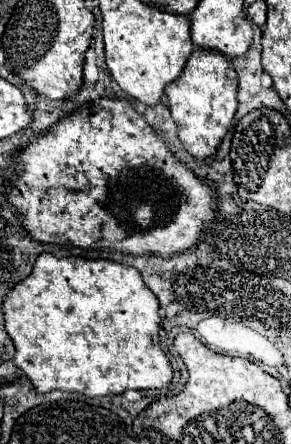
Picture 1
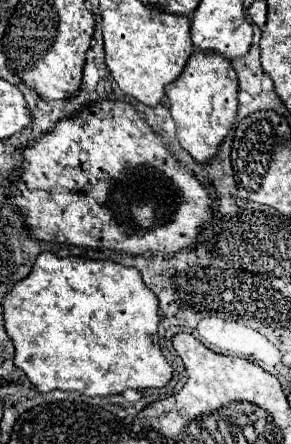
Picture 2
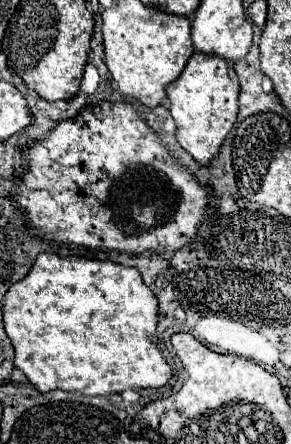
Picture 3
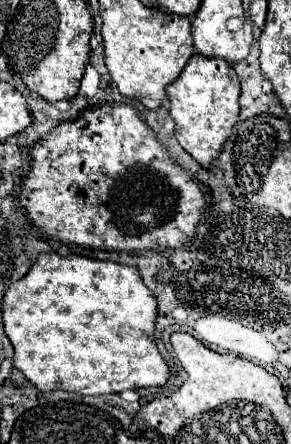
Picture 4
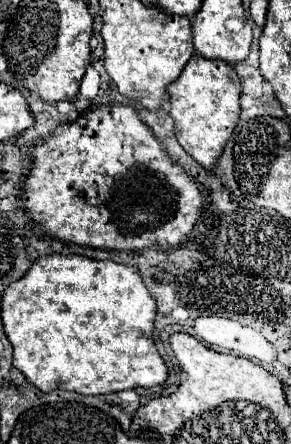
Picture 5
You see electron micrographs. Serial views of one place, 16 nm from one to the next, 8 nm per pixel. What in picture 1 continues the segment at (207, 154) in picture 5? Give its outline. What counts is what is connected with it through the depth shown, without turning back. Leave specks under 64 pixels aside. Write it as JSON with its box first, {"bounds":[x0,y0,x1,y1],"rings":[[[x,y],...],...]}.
{"bounds":[164,48,238,160],"rings":[[[196,48],[190,54],[182,74],[174,82],[170,82],[164,92],[168,96],[168,108],[178,126],[178,136],[184,148],[198,160],[206,160],[208,156],[212,156],[220,140],[230,130],[238,108],[238,80],[236,74],[232,74],[228,58],[220,56],[220,52]]]}

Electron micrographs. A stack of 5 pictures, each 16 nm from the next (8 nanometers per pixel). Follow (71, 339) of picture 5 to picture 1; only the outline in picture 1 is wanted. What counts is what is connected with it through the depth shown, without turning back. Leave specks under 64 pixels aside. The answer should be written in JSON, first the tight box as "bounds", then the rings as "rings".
{"bounds":[4,254,174,398],"rings":[[[40,254],[32,274],[22,280],[20,284],[14,286],[14,290],[6,296],[4,300],[4,320],[6,320],[6,332],[10,334],[10,338],[14,340],[16,346],[16,354],[14,354],[14,364],[26,372],[28,380],[32,382],[32,386],[36,388],[36,392],[44,394],[44,392],[52,392],[52,390],[64,390],[64,392],[78,392],[90,398],[96,396],[112,396],[112,394],[124,394],[126,390],[148,390],[148,388],[166,388],[172,378],[174,378],[174,370],[166,358],[166,354],[160,348],[160,324],[162,318],[158,314],[160,304],[158,298],[154,296],[154,292],[144,284],[140,272],[136,272],[136,268],[132,266],[124,266],[112,260],[82,260],[80,264],[74,262],[74,258],[56,258],[52,254]]]}

